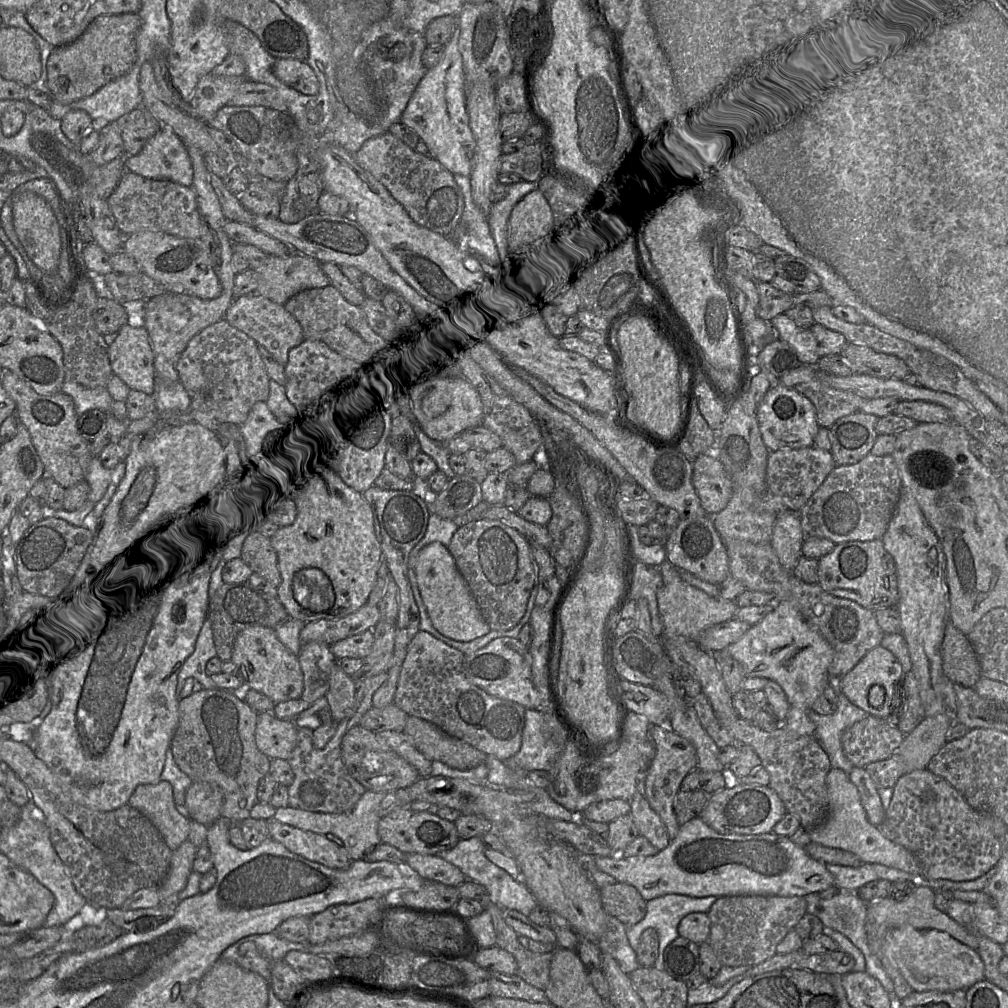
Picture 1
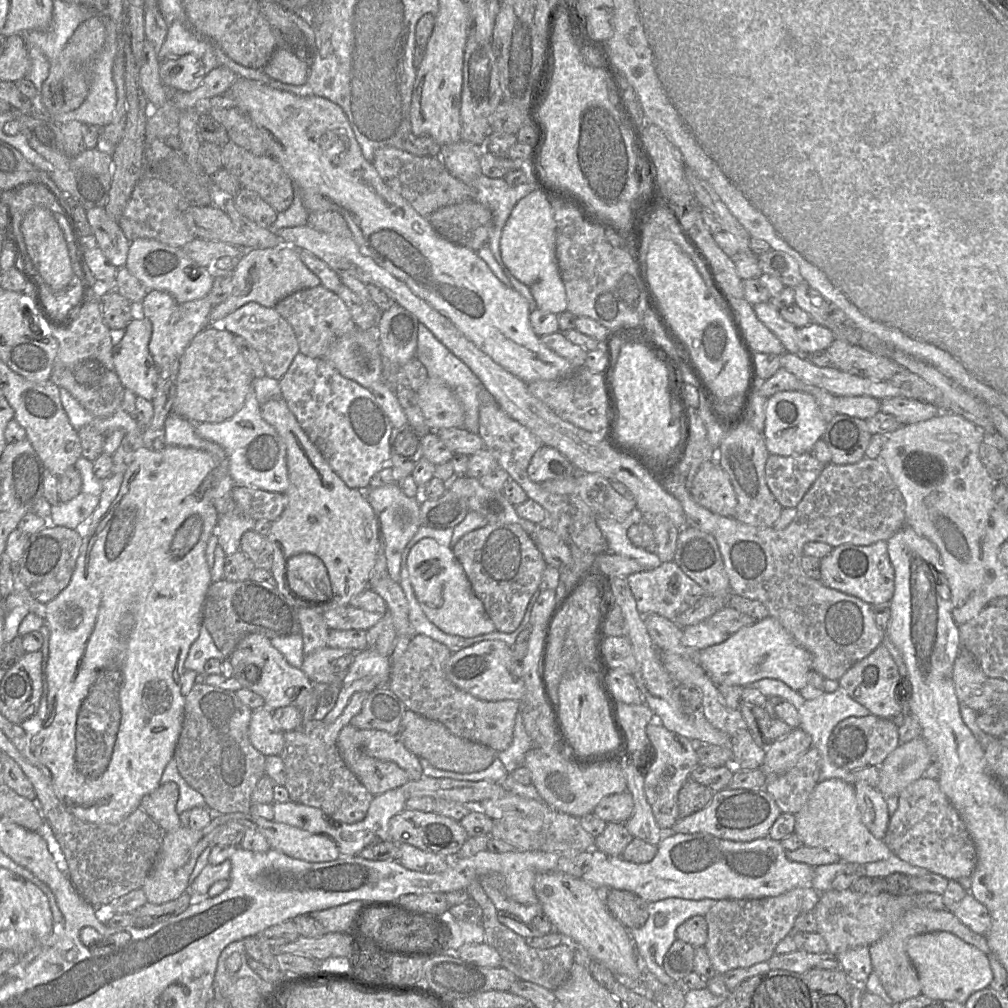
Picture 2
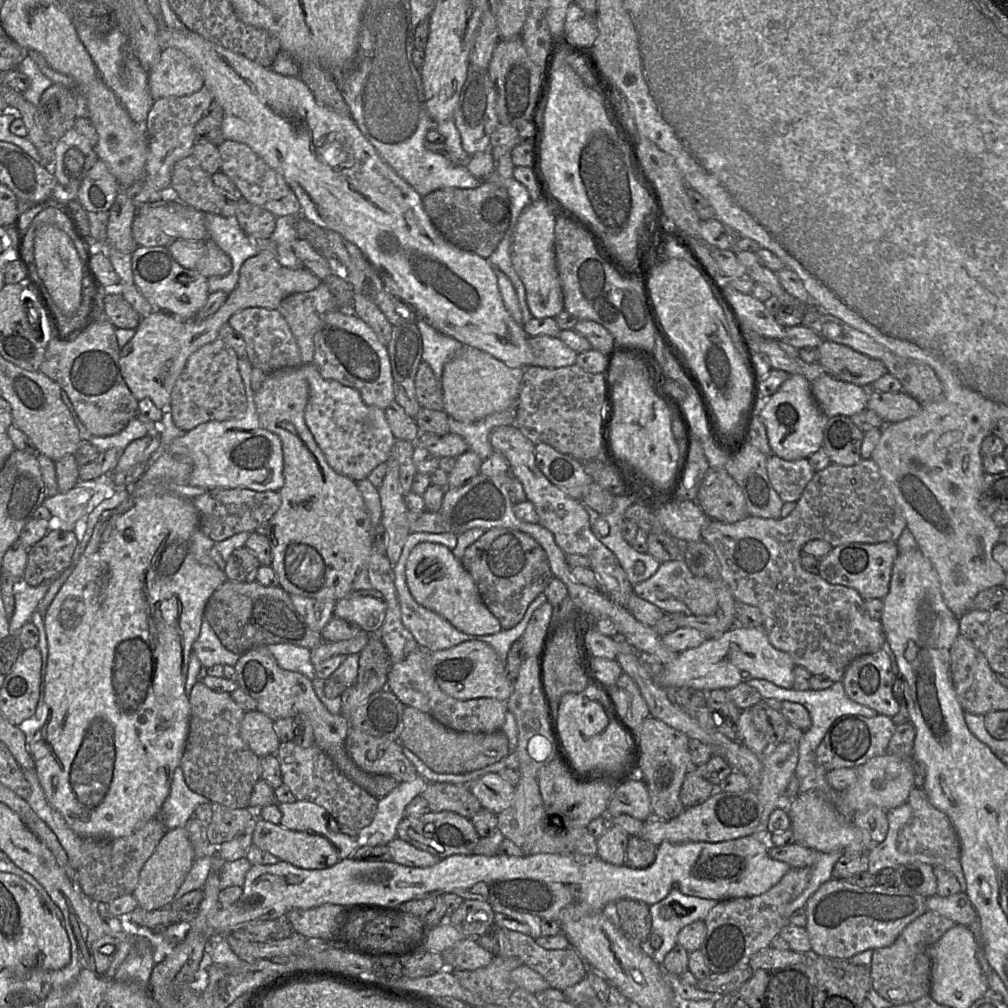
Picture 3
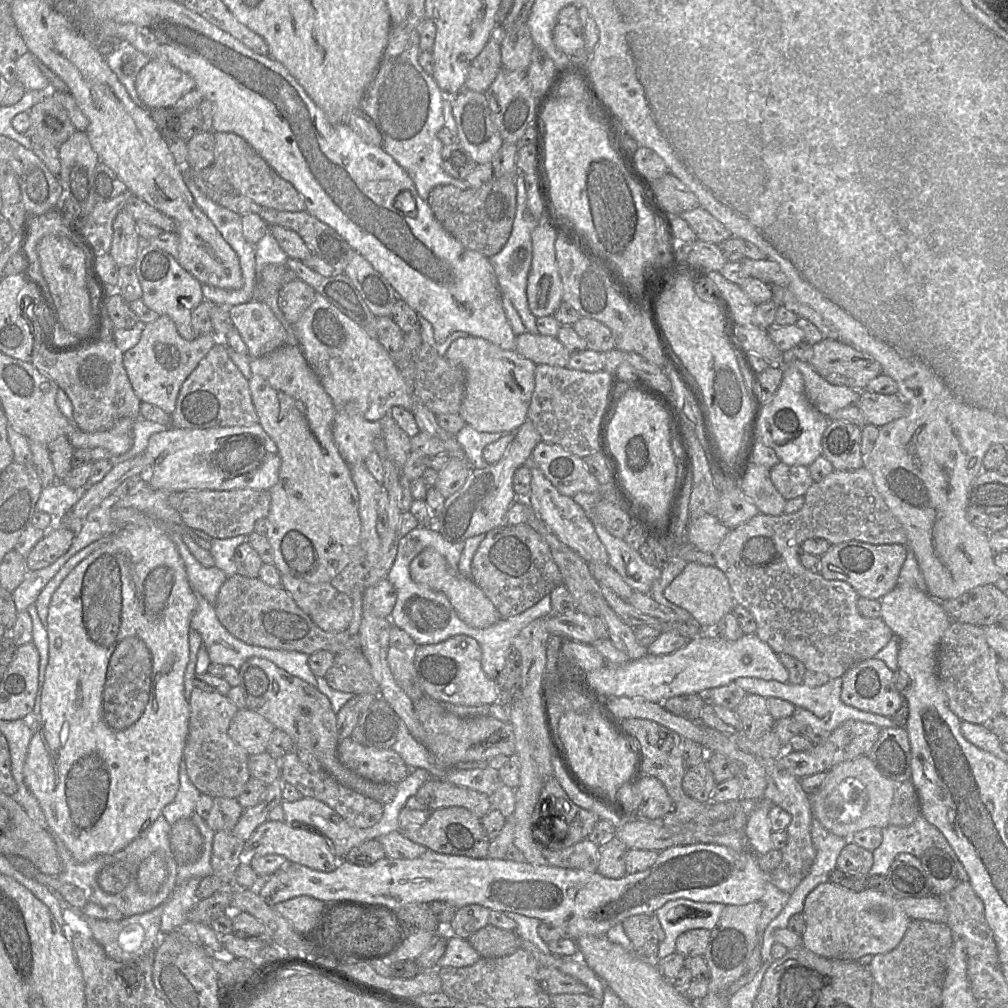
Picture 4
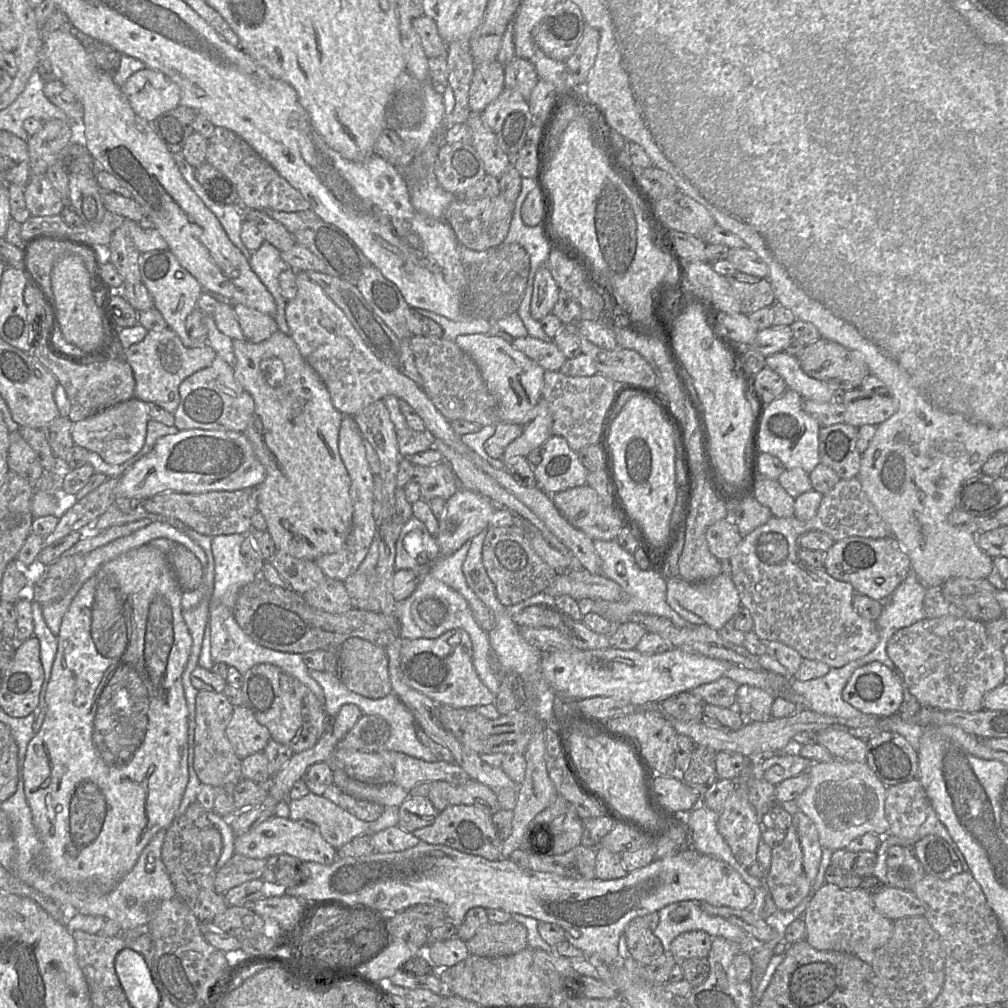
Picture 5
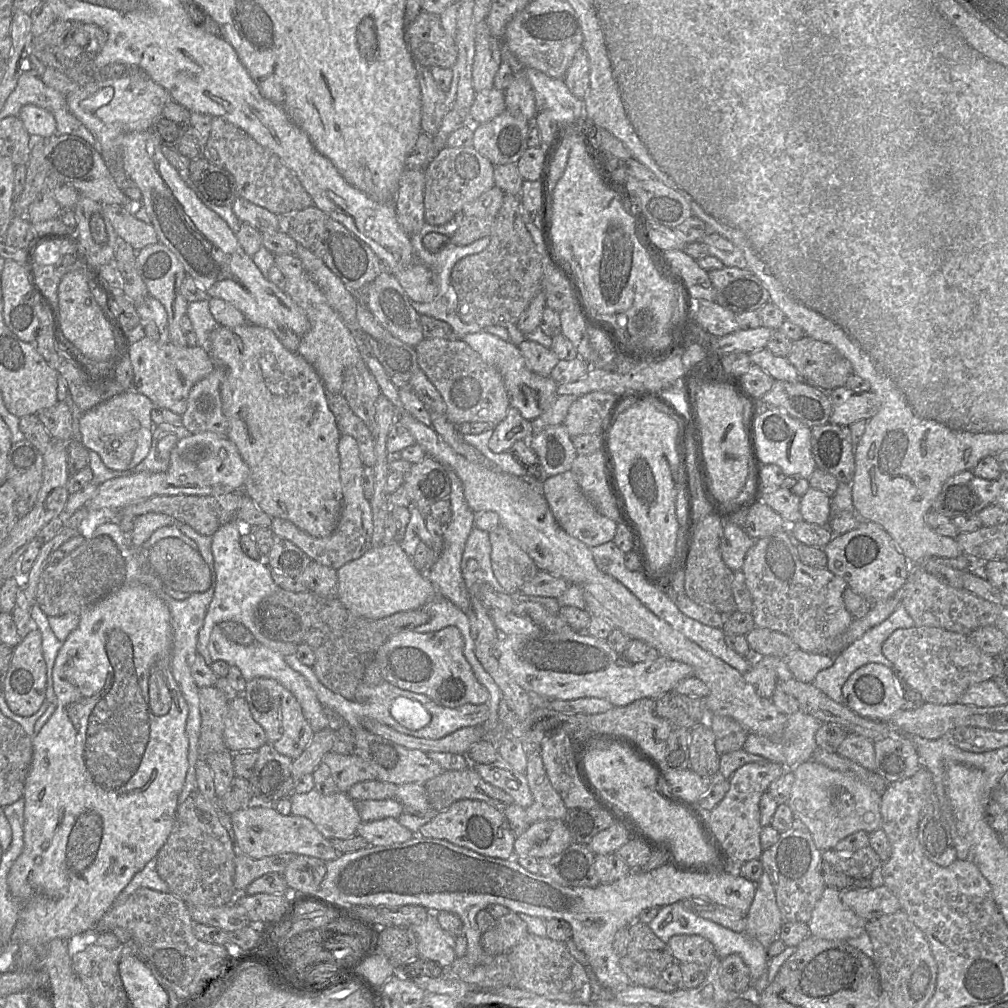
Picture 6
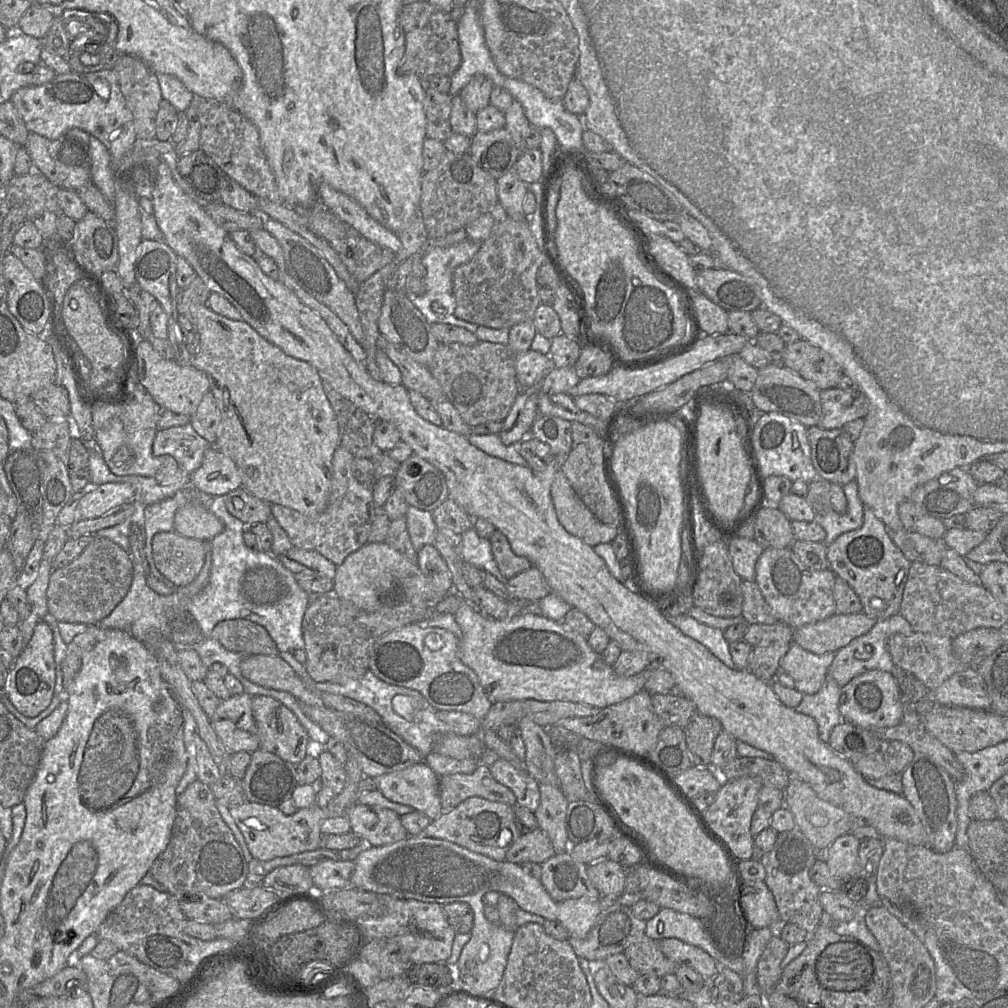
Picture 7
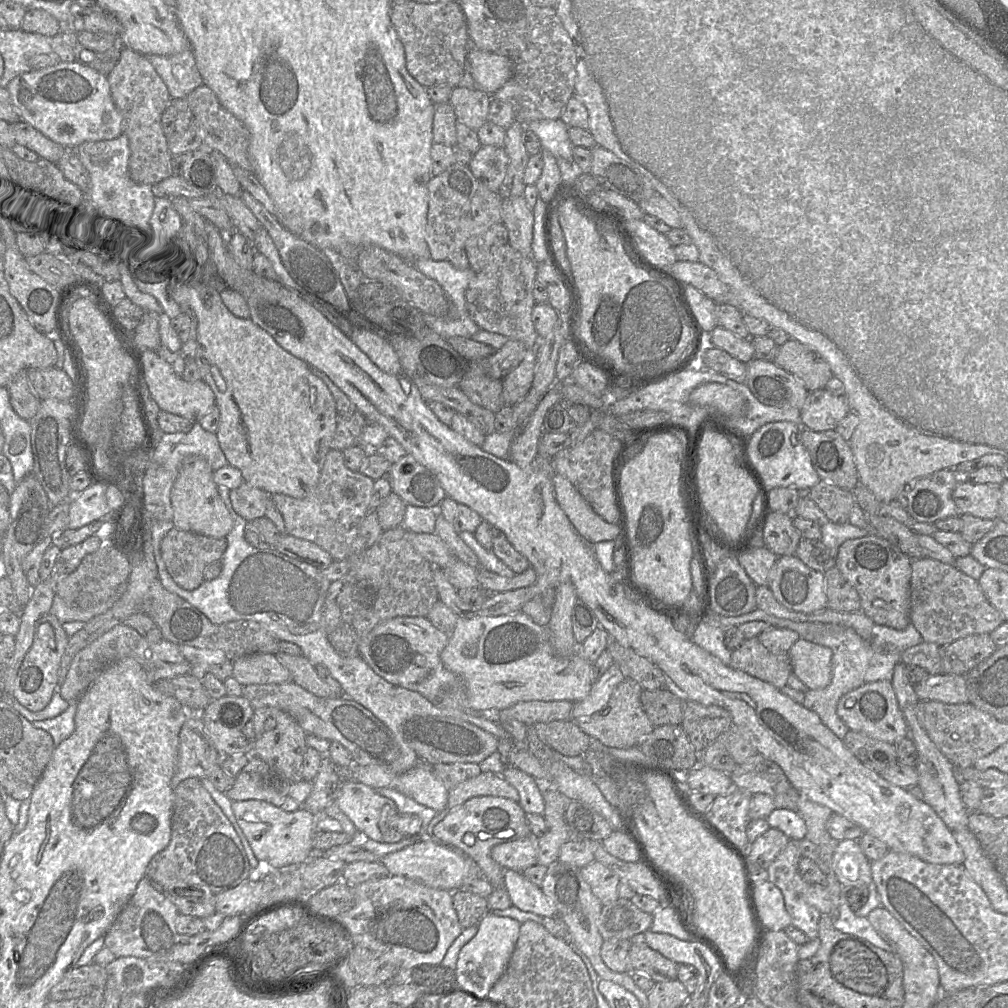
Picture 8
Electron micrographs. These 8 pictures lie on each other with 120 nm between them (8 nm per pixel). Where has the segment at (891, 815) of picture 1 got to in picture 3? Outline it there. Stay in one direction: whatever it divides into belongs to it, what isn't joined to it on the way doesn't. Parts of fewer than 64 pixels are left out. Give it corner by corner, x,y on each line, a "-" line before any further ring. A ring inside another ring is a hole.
914,787
906,803
911,807
912,816
898,833
898,851
905,854
924,853
942,858
960,859
960,842
951,821
946,814
930,803
924,789

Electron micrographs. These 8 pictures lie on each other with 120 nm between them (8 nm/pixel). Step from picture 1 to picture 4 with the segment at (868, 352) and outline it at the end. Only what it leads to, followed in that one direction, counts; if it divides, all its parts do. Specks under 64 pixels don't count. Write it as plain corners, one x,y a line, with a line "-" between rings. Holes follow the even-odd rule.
823,339
812,345
810,365
827,382
865,390
868,383
882,373
881,365
839,339

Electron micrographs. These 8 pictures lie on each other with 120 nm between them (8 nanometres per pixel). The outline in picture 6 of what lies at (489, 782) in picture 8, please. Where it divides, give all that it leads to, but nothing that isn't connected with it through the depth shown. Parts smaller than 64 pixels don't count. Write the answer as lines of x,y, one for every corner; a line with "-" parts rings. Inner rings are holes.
472,768
444,771
424,784
431,809
447,810
452,803
462,800
481,800
500,811
512,805
513,798
486,781

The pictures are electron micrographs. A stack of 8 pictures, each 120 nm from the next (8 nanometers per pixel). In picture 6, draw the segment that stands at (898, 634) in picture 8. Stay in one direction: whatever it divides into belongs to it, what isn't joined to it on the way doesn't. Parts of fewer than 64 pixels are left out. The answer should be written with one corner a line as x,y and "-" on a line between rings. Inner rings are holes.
900,604
895,611
882,623
869,629
864,635
850,644
846,649
834,657
834,664
817,673
812,684
822,693
831,698
833,701
842,704
842,687
848,677
858,668
868,663
879,663
893,670
894,665
882,653
882,645
884,641
897,629
907,629
914,627
914,621

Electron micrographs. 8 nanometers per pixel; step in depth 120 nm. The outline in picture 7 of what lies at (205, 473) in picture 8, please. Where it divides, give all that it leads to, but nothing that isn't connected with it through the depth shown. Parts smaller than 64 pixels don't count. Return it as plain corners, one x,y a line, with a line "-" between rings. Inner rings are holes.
188,502
175,513
174,531
184,537
211,541
223,529
222,521
201,503

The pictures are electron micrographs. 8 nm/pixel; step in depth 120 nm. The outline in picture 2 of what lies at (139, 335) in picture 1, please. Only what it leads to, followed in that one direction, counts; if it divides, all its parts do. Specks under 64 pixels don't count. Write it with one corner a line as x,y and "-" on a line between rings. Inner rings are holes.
147,318
132,319
123,339
113,346
113,363
123,387
152,402
157,390
158,372
149,351
151,336
152,323

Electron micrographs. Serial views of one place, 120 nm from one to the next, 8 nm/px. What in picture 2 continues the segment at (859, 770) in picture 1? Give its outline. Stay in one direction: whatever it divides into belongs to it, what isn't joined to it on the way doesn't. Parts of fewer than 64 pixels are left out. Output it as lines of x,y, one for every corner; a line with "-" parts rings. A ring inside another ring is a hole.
855,782
854,788
863,824
875,838
884,839
890,819
884,796
863,782

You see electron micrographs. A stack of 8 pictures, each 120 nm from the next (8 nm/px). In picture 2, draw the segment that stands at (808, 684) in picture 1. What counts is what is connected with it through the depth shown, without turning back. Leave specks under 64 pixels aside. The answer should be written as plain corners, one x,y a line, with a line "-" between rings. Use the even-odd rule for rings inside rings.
771,616
742,627
726,641
702,649
698,654
698,663
718,686
745,687
771,678
782,681
794,691
800,691
807,684
811,661
811,654
798,645
780,622
-
797,727
767,746
761,769
767,775
768,780
791,769
799,757
811,747
811,742
810,735

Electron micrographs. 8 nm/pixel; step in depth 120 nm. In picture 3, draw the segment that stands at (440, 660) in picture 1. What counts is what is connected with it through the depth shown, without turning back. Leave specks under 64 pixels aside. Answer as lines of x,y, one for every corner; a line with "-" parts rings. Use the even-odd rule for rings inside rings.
418,647
403,661
393,663
387,675
386,688
404,706
411,706
430,715
450,730
463,733
493,733
501,730
508,712
507,703
492,698
475,698
462,701
447,695
429,671
430,653

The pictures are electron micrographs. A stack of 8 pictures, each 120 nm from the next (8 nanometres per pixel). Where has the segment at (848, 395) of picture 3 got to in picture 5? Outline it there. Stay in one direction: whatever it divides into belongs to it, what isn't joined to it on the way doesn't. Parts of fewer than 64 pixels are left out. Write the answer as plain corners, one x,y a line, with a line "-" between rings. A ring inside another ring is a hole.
783,351
766,357
765,361
766,367
778,373
787,387
799,393
804,400
829,403
839,398
837,388
807,375
799,358

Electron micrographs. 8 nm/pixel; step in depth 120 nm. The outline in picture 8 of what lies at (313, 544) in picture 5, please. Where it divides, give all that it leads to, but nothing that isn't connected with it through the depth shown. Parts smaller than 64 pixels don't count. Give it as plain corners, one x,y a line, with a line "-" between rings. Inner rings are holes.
176,278
173,298
182,312
190,313
196,320
198,343
194,360
201,380
213,390
220,410
216,435
228,463
241,471
244,482
269,495
285,494
294,498
309,496
318,484
336,430
336,406
327,386
306,362
284,350
252,319
242,319
232,314
217,291
187,278

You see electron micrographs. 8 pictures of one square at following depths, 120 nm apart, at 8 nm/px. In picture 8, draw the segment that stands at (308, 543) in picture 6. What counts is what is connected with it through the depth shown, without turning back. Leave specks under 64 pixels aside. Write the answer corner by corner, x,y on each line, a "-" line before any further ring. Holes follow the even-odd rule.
330,449
326,454
315,490
305,498
294,498
285,494
274,494
272,500
281,513
287,534
315,543
328,552
334,560
344,560
350,555
350,546
355,539
363,519
369,511
374,480
360,472
349,470
343,459
343,453

